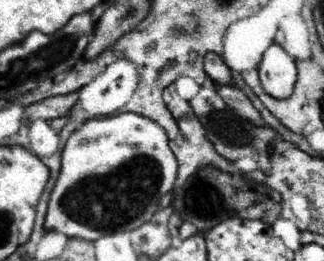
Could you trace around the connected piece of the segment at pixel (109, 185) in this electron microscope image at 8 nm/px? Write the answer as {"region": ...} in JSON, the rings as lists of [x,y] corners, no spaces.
{"region":[[[136,113],[88,119],[78,131],[70,135],[64,145],[62,169],[50,193],[44,227],[46,231],[58,231],[66,237],[80,237],[88,241],[94,241],[106,233],[136,229],[150,221],[158,211],[158,201],[174,187],[176,173],[178,163],[168,147],[168,135],[152,119]]]}

